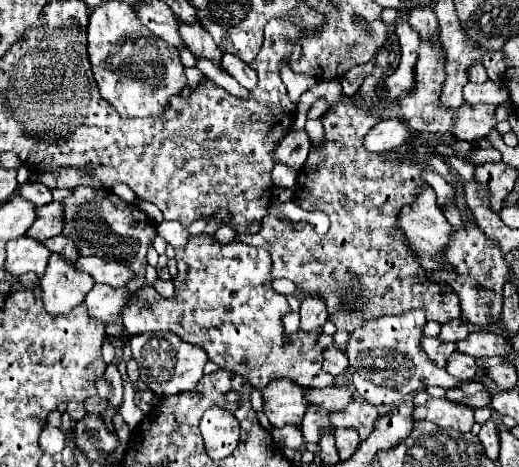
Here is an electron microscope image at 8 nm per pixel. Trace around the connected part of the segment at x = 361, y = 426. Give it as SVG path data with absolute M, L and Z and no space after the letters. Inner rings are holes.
M357 401L351 403L343 413L331 413L331 423L335 427L349 427L355 429L361 437L361 441L365 441L369 437L369 431L373 431L373 423L377 419L377 409L371 403L365 401Z

